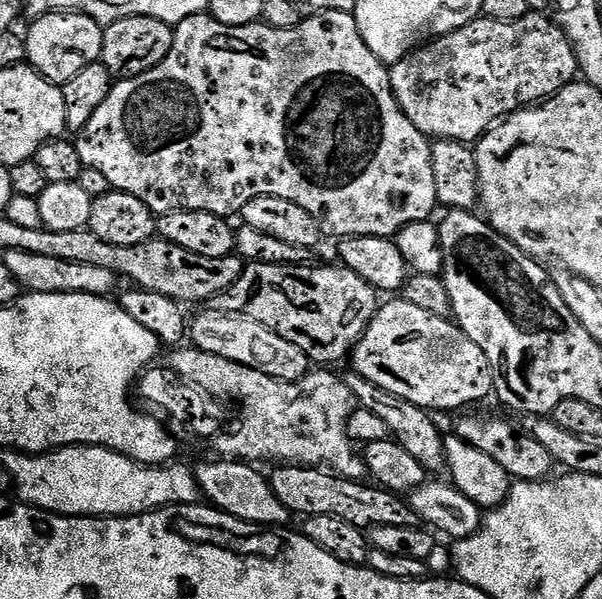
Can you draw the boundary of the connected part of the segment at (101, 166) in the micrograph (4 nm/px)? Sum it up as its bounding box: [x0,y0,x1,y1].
[74,71,155,206]

